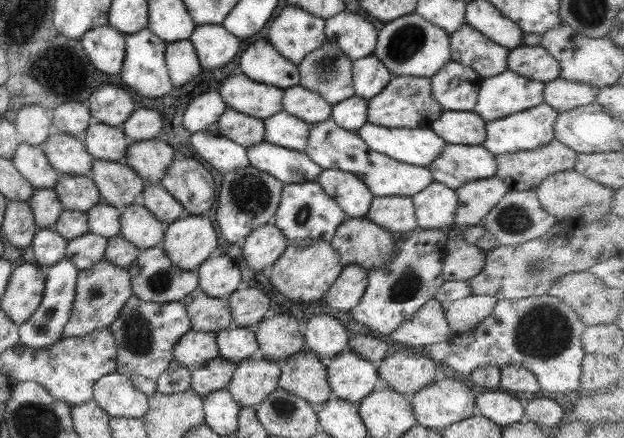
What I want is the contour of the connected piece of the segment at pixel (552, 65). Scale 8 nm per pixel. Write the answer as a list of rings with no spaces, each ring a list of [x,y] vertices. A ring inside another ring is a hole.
[[[520,45],[509,49],[507,54],[507,69],[540,83],[557,80],[560,67],[555,58],[545,48]]]

